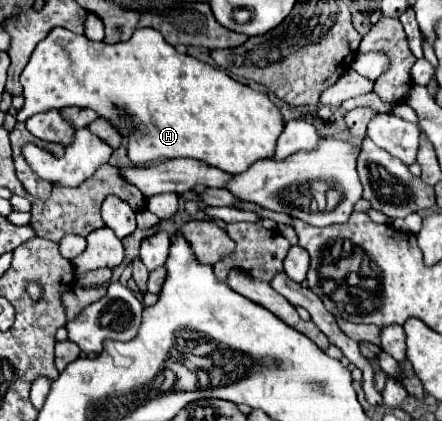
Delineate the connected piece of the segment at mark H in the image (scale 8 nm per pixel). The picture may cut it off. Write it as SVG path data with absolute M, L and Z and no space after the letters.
M56 27L32 51L28 65L20 75L20 83L24 87L24 107L16 115L18 121L26 121L28 117L50 109L92 109L122 135L128 159L136 167L150 165L158 159L190 157L202 159L208 165L230 173L242 173L254 161L274 157L276 139L284 129L280 111L264 93L234 81L214 65L178 53L150 27L136 29L132 39L122 43L90 41L86 35L76 35L64 27Z

